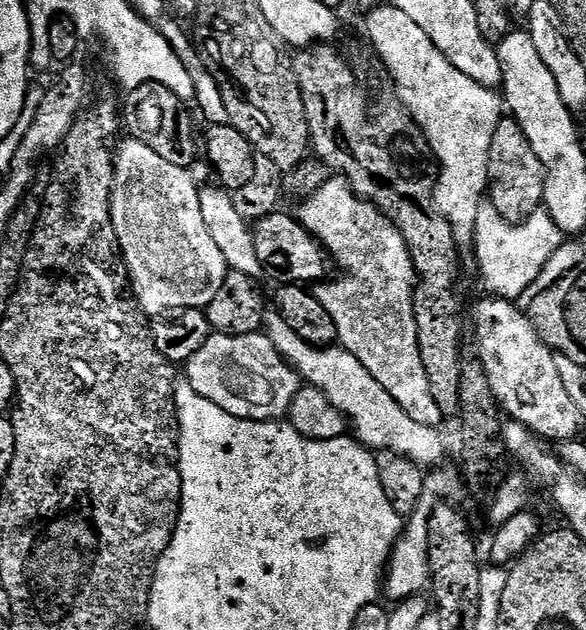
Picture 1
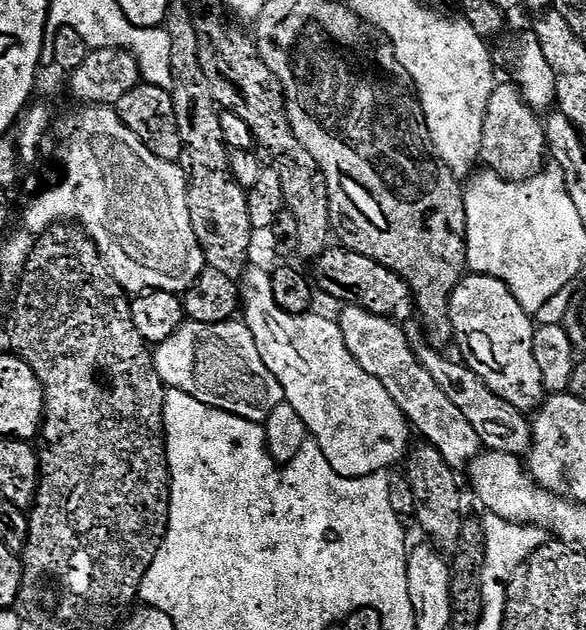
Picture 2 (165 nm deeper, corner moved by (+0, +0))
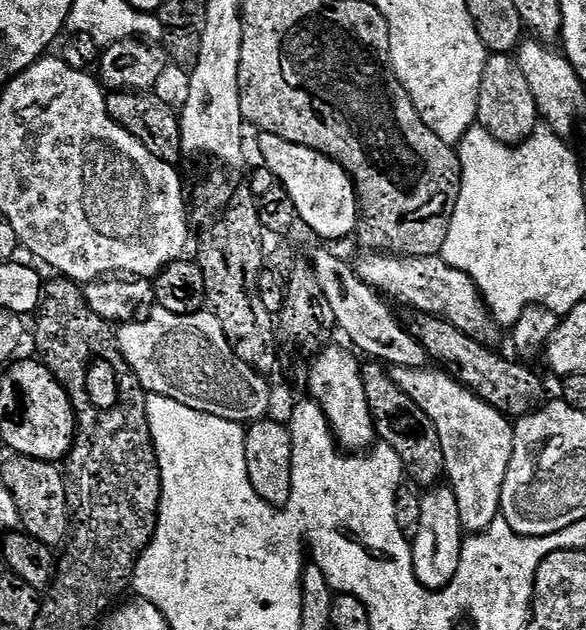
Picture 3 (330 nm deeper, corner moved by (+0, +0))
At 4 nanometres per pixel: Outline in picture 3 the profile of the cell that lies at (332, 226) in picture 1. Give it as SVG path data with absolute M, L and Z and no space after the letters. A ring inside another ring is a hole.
M432 366L429 368L392 368L392 381L405 392L410 398L414 398L414 402L418 402L418 406L422 406L422 410L426 410L426 415L430 417L430 422L434 422L434 426L438 429L438 438L442 438L442 458L444 459L444 474L447 483L450 485L453 494L458 498L458 518L462 518L462 526L465 533L475 534L484 532L490 522L494 522L500 516L500 499L502 498L502 482L506 482L506 470L510 470L510 454L514 450L514 427L513 421L505 416L503 412L494 410L494 406L490 406L482 398L478 398L476 393L458 383L453 376L449 376L447 372L439 367Z

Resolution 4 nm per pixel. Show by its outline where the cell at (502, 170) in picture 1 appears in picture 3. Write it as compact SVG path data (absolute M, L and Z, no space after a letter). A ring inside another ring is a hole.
M508 54L489 55L486 70L482 70L482 86L478 94L479 127L484 128L498 142L517 145L532 137L538 127L540 112L536 109L534 94L515 58Z

